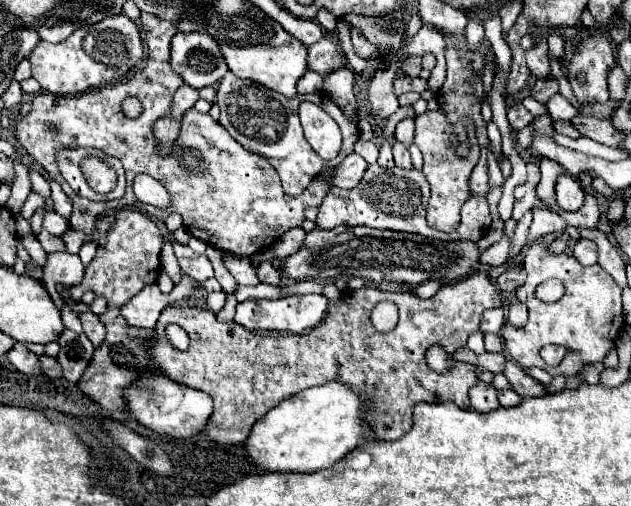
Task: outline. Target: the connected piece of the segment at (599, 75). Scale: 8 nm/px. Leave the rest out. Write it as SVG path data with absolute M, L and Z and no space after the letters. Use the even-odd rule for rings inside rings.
M595 31L593 35L585 37L573 51L573 57L569 61L569 73L567 79L573 87L575 97L585 101L599 101L605 103L609 99L609 85L607 75L611 67L615 65L613 57L613 41L607 31ZM577 75L587 75L587 87L581 87L577 81Z

